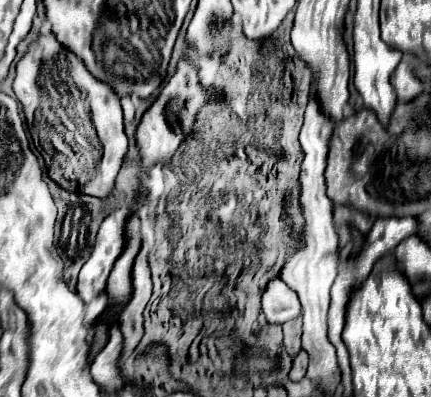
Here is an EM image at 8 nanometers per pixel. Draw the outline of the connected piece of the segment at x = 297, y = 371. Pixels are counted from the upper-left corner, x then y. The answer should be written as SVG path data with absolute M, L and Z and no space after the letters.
M300 351L298 357L292 363L290 373L288 373L290 381L300 381L304 377L304 373L306 373L306 365L308 365L308 355L306 355L306 351Z

